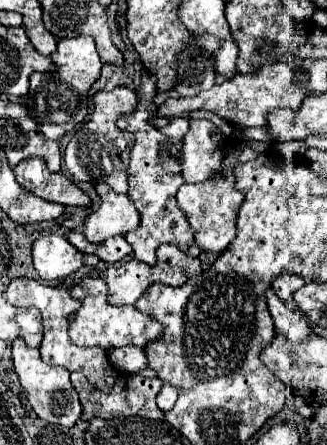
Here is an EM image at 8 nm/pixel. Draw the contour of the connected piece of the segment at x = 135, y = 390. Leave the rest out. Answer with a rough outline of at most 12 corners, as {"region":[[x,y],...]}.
{"region":[[80,373],[72,385],[82,419],[140,415],[160,419],[158,377],[118,377],[110,393]]}

